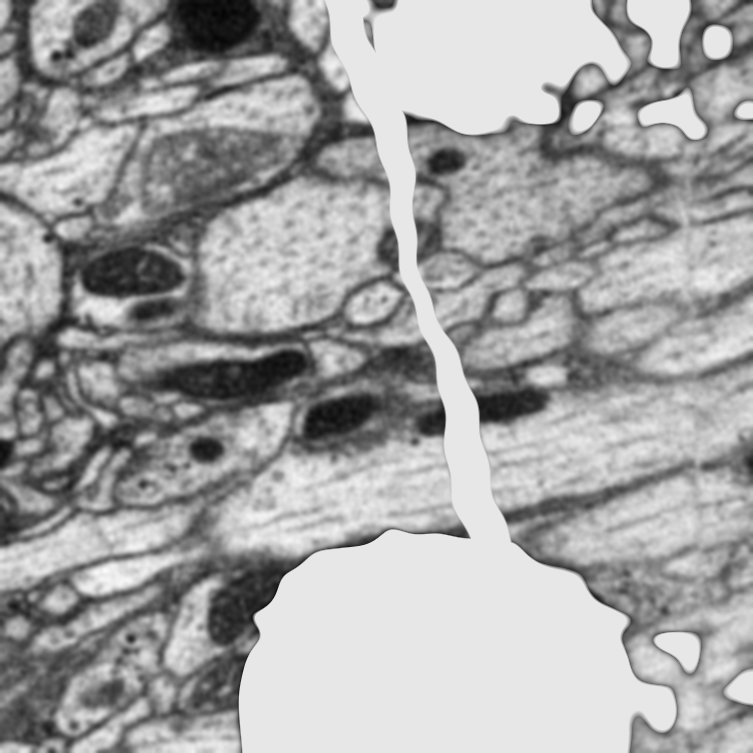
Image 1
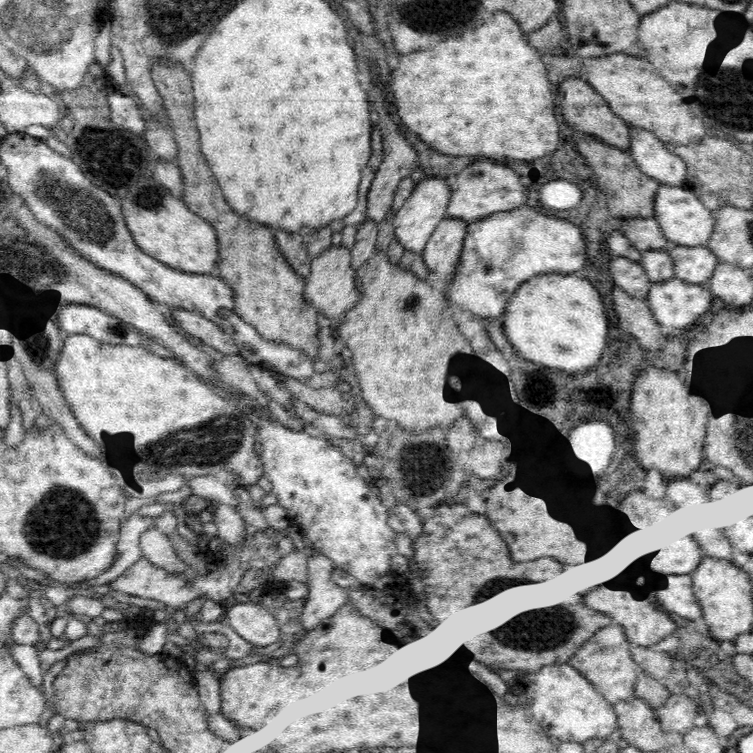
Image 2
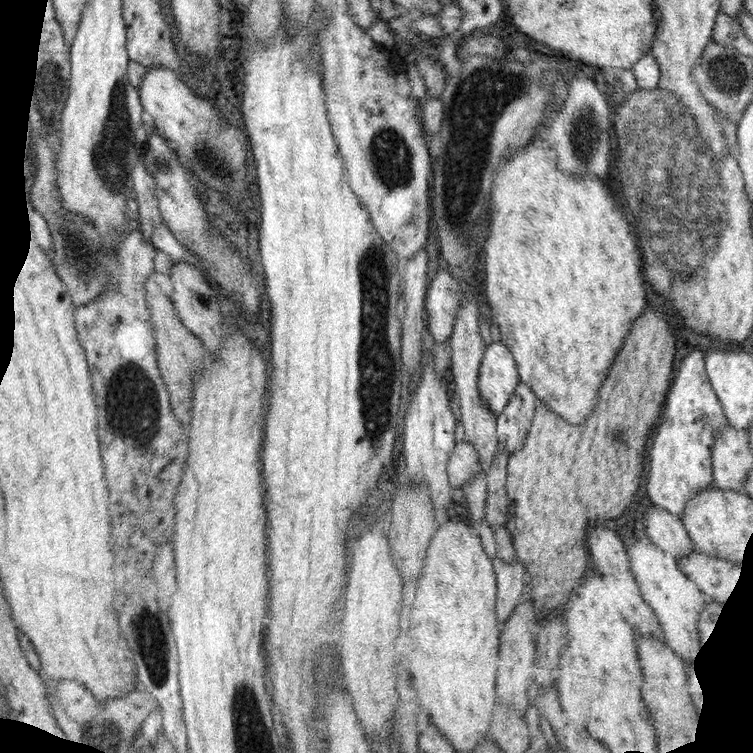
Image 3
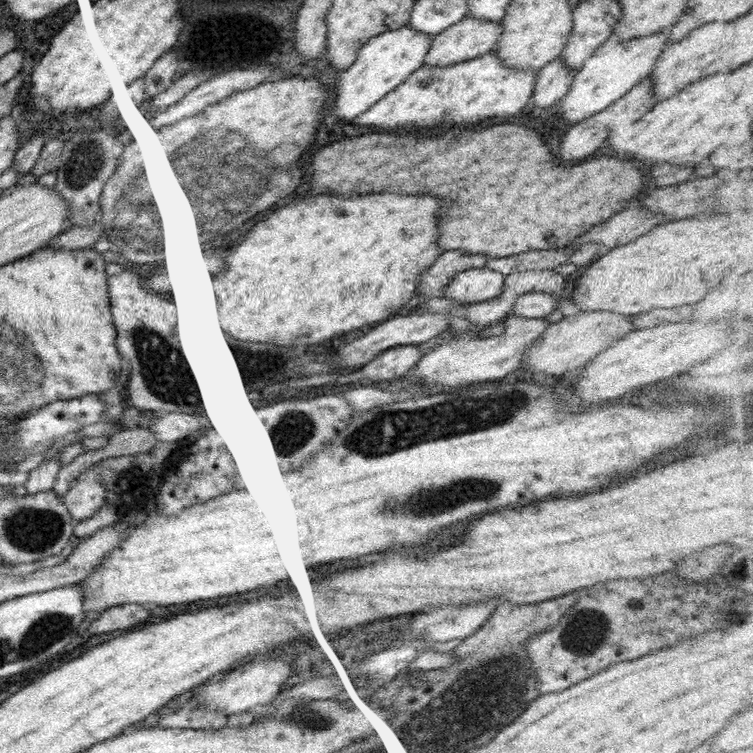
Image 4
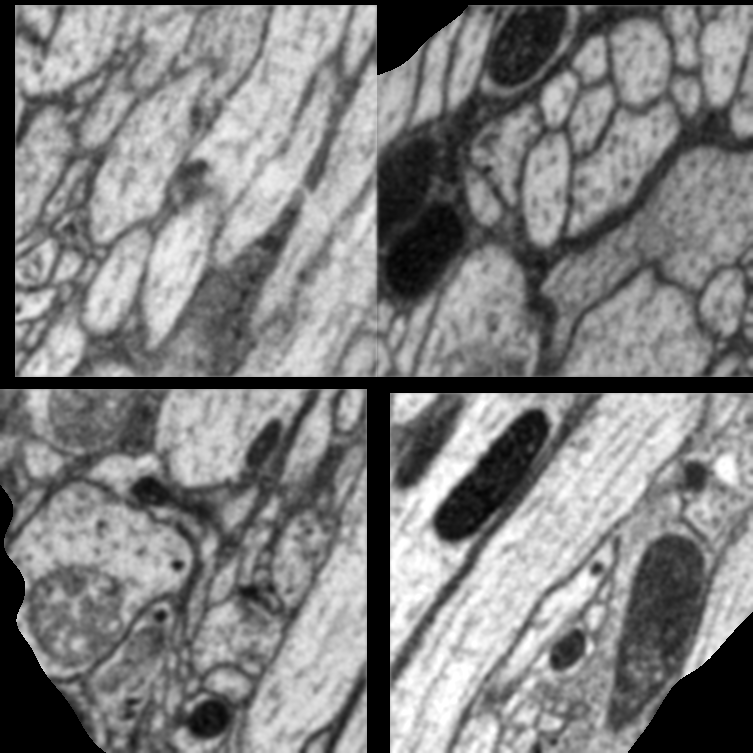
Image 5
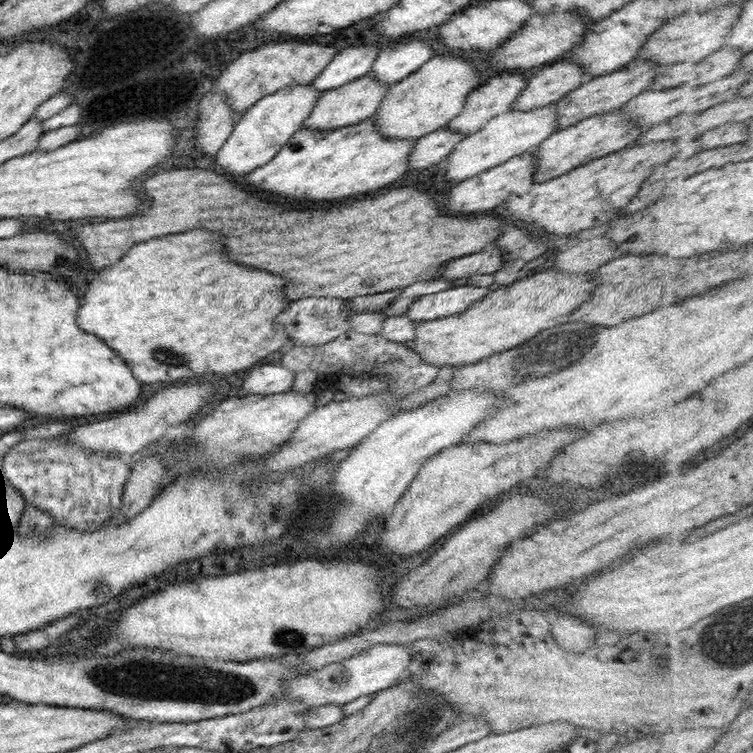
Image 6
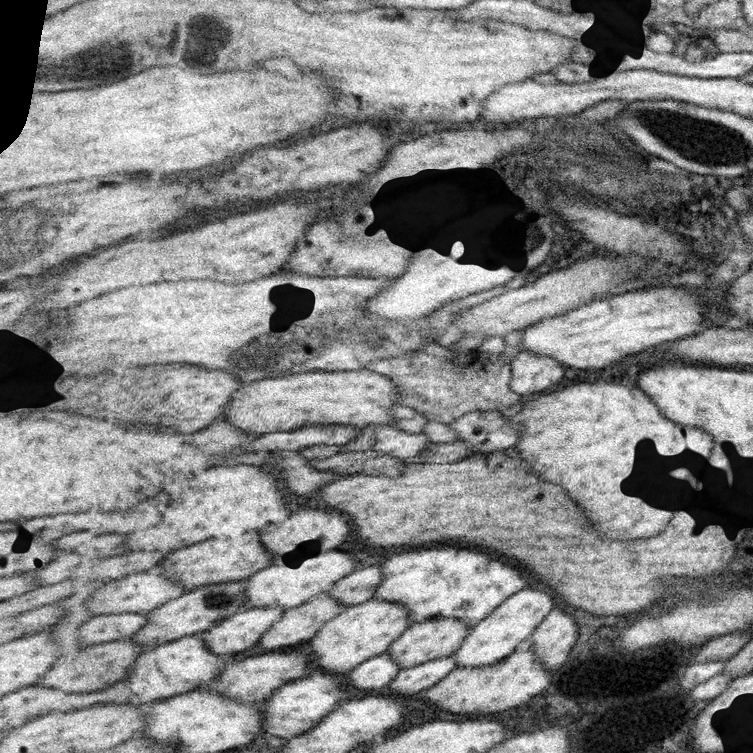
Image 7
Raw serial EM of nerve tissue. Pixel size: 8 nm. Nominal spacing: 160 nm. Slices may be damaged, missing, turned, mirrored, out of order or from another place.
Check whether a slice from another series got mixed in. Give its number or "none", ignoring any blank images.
2

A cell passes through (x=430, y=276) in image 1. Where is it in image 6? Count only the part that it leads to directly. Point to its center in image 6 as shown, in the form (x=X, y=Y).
(x=311, y=322)

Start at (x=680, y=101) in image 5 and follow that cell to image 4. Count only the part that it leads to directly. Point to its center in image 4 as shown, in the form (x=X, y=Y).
(x=554, y=81)

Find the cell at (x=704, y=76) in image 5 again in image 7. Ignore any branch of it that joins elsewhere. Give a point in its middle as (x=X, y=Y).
(x=284, y=584)

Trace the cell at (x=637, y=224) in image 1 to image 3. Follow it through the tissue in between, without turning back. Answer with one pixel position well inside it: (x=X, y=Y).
(x=510, y=574)

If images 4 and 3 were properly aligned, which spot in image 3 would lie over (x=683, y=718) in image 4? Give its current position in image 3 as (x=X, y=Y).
(x=25, y=488)

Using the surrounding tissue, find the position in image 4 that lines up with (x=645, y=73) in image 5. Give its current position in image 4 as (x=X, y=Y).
(x=512, y=58)

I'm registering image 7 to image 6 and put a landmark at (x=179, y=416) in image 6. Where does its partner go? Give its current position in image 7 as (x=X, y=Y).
(x=622, y=359)

